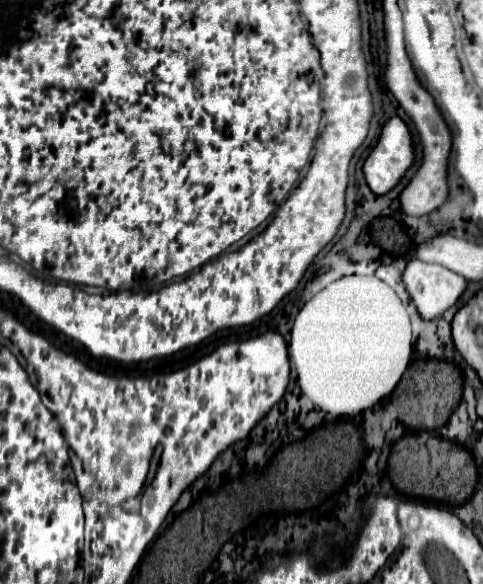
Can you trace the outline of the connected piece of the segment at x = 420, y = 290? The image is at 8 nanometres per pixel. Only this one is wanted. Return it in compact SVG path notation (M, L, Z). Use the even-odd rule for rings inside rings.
M411 257L402 280L420 316L424 320L432 320L444 314L444 310L448 310L462 296L466 280L440 264L426 264Z

